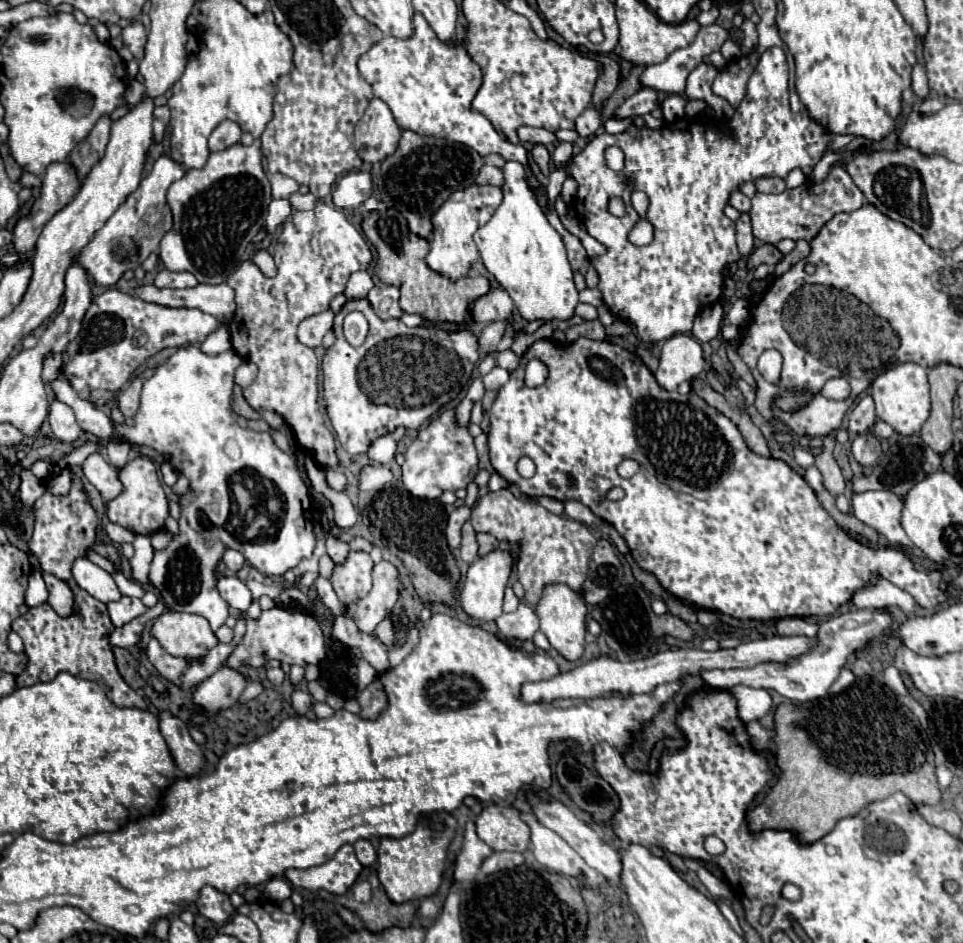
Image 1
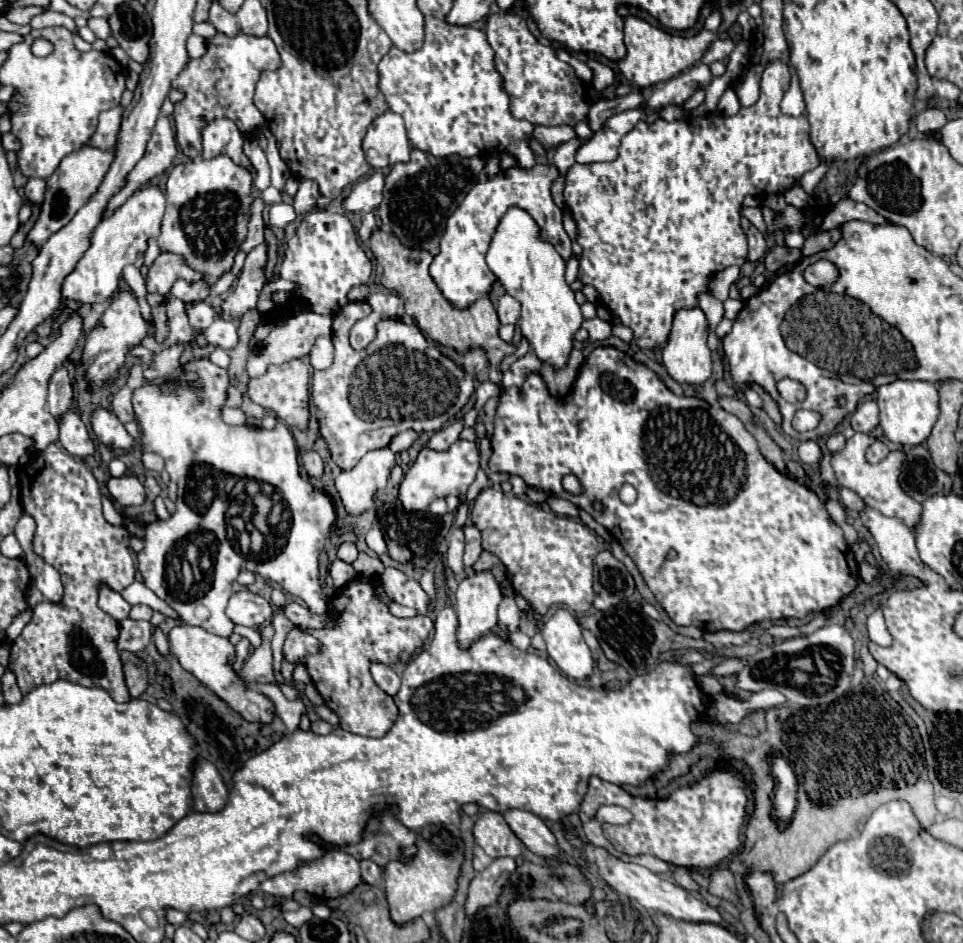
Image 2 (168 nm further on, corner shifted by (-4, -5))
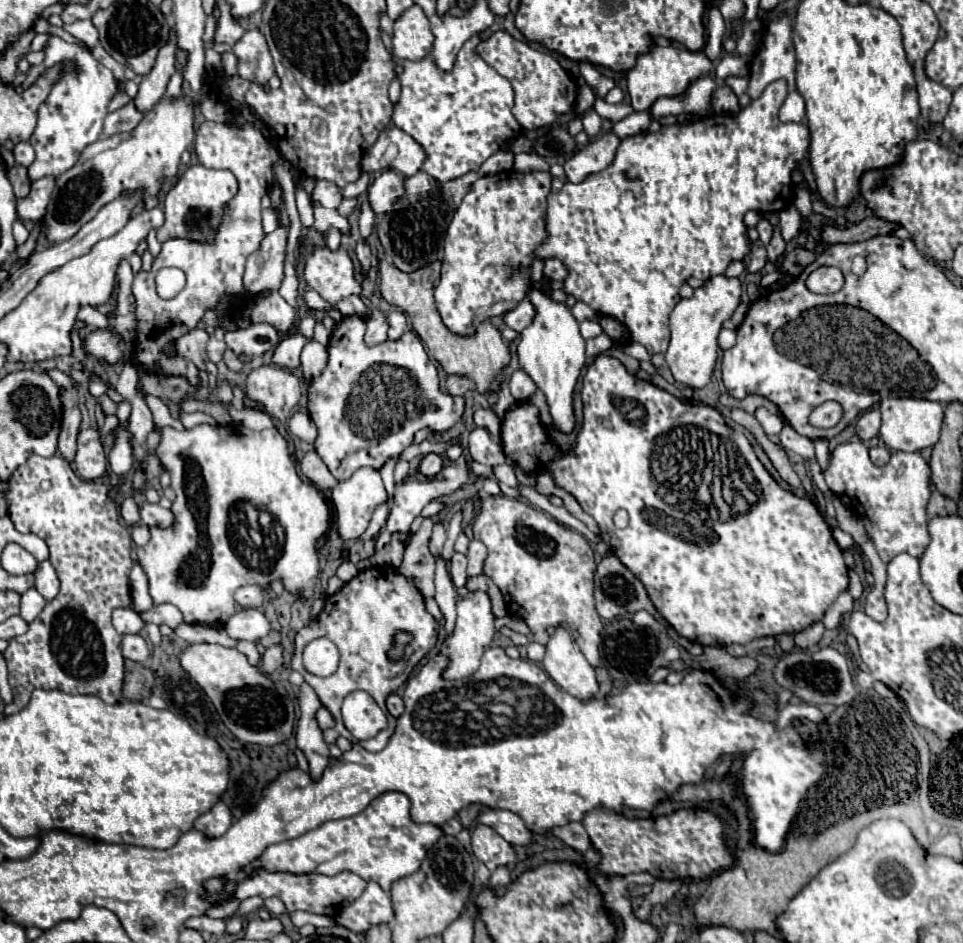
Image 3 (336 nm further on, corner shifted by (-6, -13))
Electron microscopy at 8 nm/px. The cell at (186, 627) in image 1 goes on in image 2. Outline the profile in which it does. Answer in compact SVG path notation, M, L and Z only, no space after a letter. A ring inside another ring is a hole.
M178 624L178 626L174 626L170 630L168 640L170 640L170 650L178 658L180 666L184 670L188 670L190 674L194 674L216 696L224 698L224 702L228 702L228 706L232 706L232 710L236 710L244 720L248 720L248 722L264 722L264 724L272 720L274 704L264 694L246 688L246 684L236 676L236 672L232 668L232 664L236 660L236 650L234 650L234 646L230 644L228 638L210 634L210 632L206 632L204 628L198 628L198 626Z

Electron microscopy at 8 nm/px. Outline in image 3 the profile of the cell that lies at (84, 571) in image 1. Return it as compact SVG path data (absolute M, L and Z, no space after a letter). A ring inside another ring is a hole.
M132 608L114 610L112 622L114 622L114 628L118 630L118 634L138 634L144 628L144 620Z

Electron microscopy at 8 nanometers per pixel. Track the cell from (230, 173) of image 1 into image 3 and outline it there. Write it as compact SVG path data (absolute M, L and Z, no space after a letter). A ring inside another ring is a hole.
M202 164L190 166L176 186L166 194L164 214L166 222L158 228L158 240L166 238L214 238L214 230L222 218L222 206L238 192L238 182L230 170L212 170Z

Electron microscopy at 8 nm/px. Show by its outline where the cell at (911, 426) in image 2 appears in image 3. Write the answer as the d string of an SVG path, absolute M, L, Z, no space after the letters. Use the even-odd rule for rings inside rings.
M884 398L880 402L880 412L882 412L880 438L890 450L918 452L938 442L944 418L944 406L940 402L918 400L918 398Z

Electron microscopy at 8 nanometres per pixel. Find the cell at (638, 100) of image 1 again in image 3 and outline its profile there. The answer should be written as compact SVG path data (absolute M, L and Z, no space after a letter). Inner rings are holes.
M604 134L598 140L592 140L586 148L574 154L570 160L564 162L566 180L572 184L582 182L588 174L604 170L614 160L614 150L618 148L618 138L614 134Z

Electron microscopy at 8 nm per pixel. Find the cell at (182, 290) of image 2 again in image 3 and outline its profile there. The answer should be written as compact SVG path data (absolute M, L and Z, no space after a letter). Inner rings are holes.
M162 268L156 275L155 283L158 295L163 299L171 299L182 290L184 274L178 268Z

